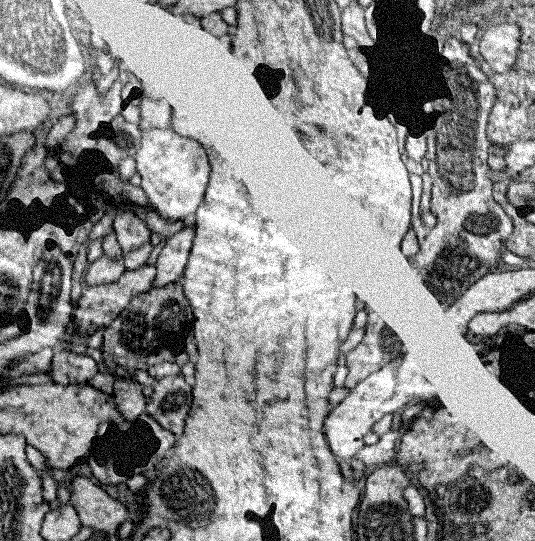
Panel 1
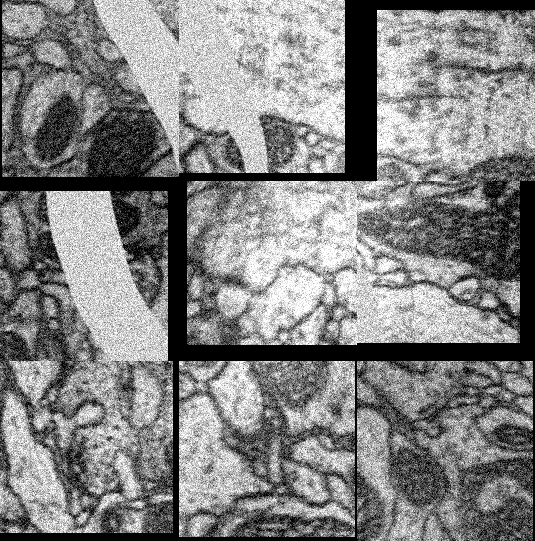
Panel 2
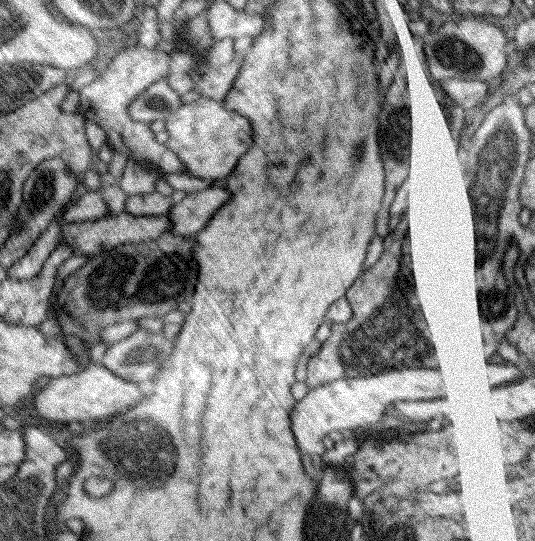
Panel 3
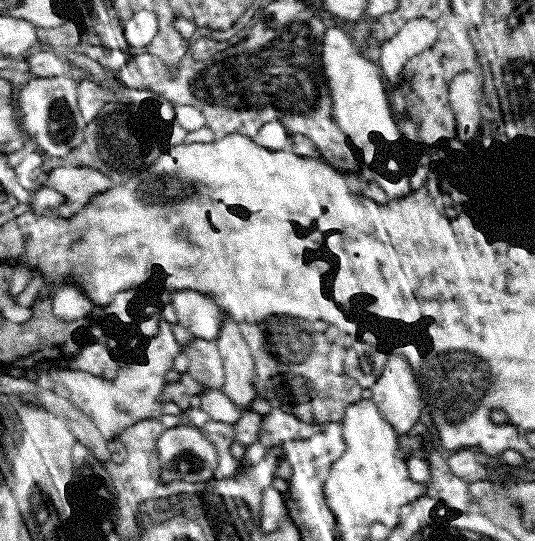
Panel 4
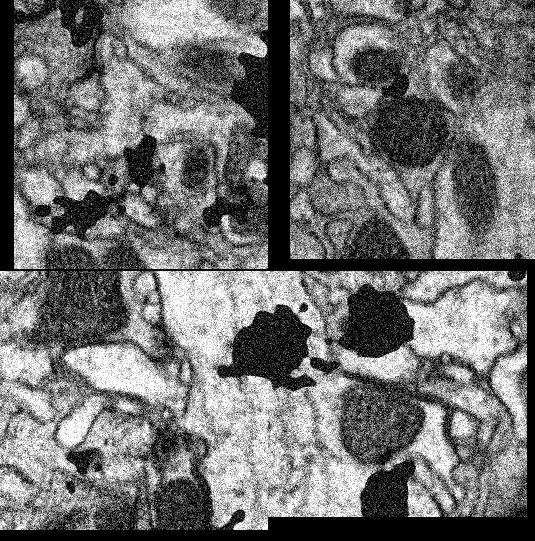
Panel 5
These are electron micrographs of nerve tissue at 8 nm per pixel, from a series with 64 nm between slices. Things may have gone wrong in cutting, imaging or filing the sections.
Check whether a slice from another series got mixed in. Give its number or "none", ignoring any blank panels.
none

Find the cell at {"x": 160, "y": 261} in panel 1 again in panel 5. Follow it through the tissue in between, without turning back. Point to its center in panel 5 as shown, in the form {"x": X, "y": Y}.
{"x": 37, "y": 186}

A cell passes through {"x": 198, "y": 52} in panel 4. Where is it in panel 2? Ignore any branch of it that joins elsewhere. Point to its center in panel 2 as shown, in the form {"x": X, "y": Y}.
{"x": 423, "y": 189}

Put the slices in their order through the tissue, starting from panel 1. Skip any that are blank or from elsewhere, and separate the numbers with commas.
1, 3, 2, 4, 5

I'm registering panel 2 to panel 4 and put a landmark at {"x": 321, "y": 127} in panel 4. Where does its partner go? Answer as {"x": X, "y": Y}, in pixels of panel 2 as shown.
{"x": 513, "y": 284}

